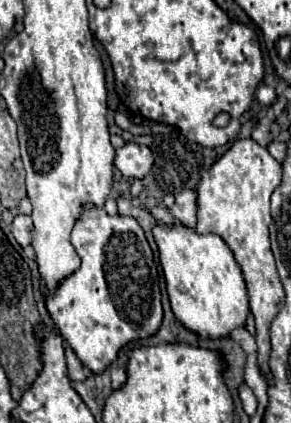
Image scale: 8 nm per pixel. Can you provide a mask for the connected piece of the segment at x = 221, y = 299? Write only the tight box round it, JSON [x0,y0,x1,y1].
[152,223,248,337]

